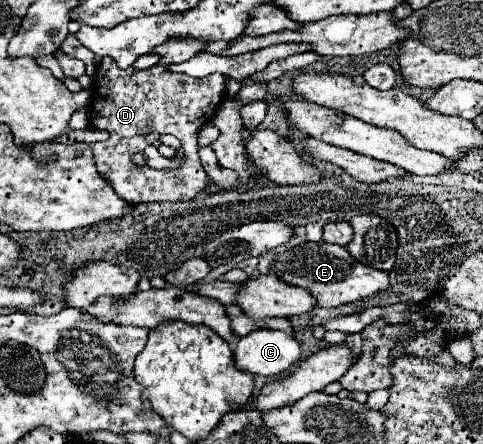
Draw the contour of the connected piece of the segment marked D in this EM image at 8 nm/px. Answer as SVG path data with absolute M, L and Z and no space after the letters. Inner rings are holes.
M197 38L165 40L151 50L151 54L159 56L159 62L147 70L135 70L131 66L127 70L117 70L115 74L109 74L109 60L101 60L101 64L97 66L91 86L91 98L87 104L89 126L91 130L109 132L109 140L91 144L91 152L99 174L107 178L117 196L123 196L123 200L131 200L133 204L155 200L183 202L193 200L199 192L207 188L209 180L199 162L197 136L219 110L219 100L225 98L225 76L211 74L207 78L191 78L187 74L175 74L169 70L171 64L189 60L191 56L199 54L207 44L207 40ZM163 134L173 134L181 140L181 166L167 170L135 166L131 162L131 154L143 152Z

